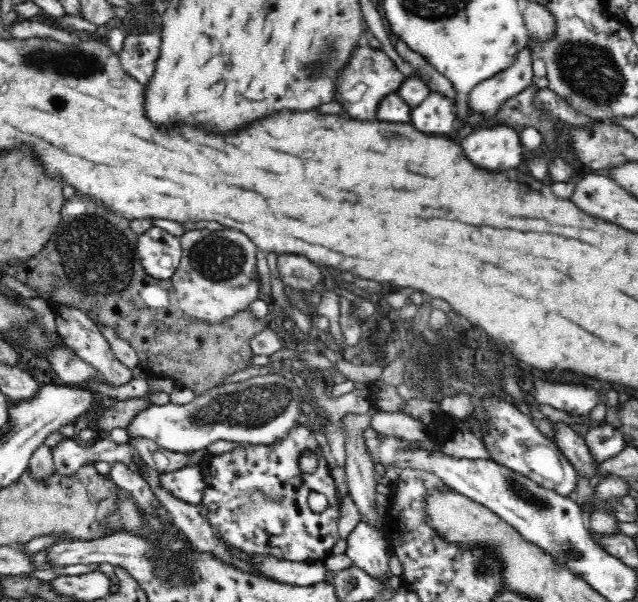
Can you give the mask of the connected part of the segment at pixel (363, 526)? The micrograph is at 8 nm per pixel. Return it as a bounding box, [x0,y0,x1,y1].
[345,520,389,577]

